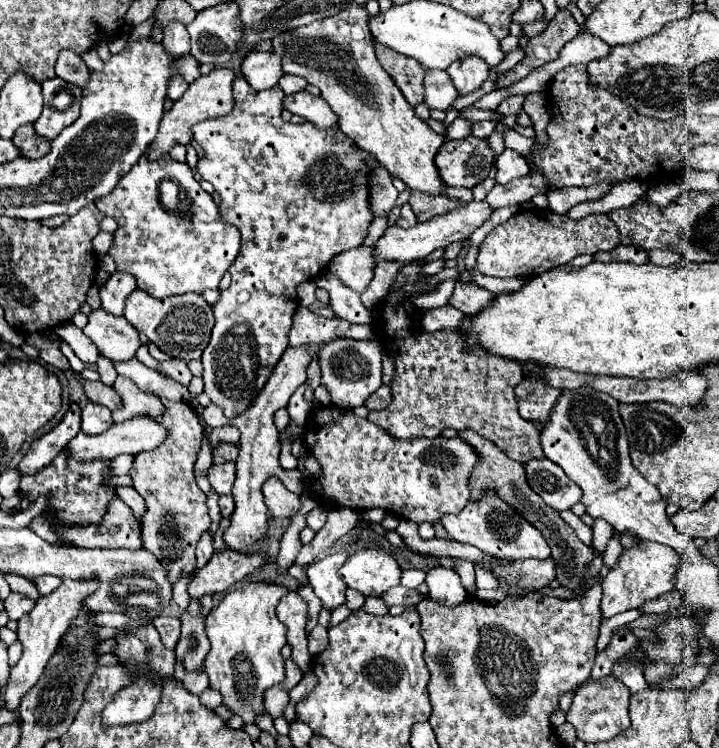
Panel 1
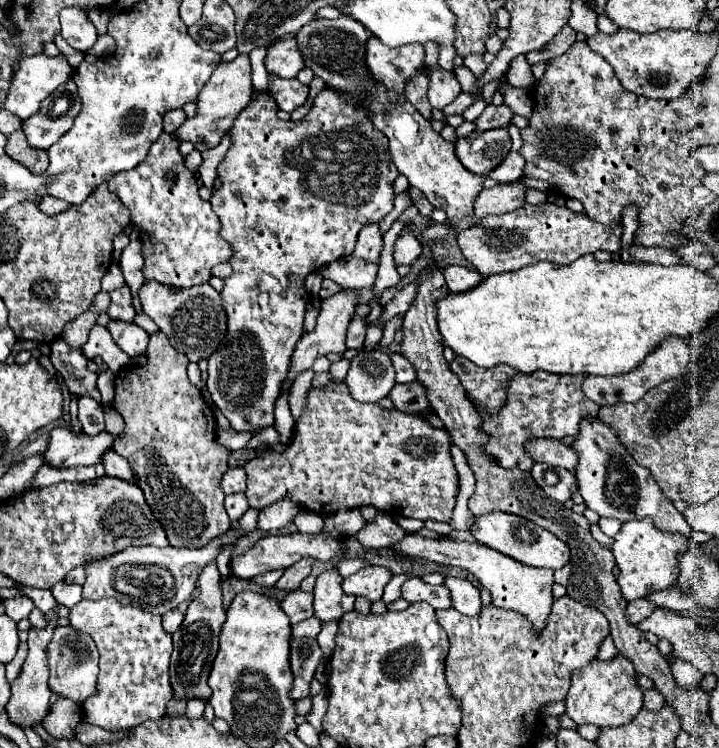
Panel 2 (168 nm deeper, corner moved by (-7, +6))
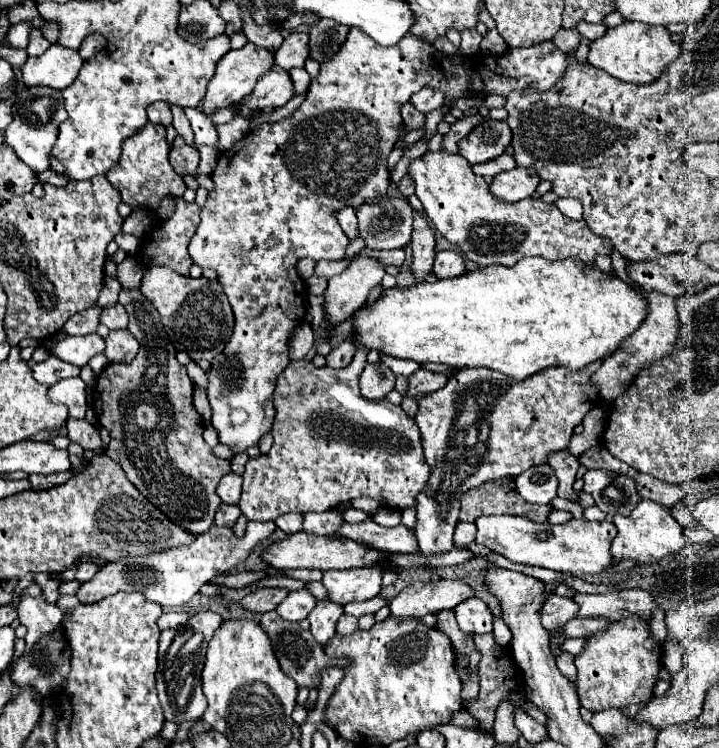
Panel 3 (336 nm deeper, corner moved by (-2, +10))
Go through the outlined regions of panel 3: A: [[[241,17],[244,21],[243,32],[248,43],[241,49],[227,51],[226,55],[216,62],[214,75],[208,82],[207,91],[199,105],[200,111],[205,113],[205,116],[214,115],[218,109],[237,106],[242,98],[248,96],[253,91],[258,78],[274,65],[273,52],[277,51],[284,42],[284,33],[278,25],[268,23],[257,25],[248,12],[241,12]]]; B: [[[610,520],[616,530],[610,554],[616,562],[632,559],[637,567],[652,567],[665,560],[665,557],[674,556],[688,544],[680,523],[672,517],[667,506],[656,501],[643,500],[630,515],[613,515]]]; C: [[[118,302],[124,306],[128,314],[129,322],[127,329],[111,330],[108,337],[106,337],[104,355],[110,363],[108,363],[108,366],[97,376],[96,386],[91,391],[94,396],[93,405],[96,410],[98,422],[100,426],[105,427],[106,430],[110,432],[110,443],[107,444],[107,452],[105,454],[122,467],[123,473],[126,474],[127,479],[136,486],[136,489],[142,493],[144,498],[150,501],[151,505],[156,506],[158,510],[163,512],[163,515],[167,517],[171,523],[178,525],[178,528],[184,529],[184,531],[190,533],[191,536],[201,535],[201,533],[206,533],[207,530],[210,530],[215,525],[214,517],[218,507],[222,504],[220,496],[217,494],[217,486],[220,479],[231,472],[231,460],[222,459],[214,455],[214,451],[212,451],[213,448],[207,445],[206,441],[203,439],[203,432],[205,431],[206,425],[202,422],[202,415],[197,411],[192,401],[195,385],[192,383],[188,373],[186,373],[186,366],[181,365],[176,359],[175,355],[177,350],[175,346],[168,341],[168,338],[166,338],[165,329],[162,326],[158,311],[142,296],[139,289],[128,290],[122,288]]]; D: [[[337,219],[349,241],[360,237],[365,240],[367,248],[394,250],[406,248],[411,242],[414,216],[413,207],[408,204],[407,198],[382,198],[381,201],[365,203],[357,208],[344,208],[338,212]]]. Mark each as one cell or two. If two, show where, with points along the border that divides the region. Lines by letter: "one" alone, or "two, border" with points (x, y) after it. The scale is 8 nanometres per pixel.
A: two, border (248, 42), (251, 41), (272, 52)
B: one
C: two, border (127, 328), (136, 338), (139, 345), (137, 352), (128, 362), (110, 363)
D: two, border (355, 208), (357, 222), (359, 236)

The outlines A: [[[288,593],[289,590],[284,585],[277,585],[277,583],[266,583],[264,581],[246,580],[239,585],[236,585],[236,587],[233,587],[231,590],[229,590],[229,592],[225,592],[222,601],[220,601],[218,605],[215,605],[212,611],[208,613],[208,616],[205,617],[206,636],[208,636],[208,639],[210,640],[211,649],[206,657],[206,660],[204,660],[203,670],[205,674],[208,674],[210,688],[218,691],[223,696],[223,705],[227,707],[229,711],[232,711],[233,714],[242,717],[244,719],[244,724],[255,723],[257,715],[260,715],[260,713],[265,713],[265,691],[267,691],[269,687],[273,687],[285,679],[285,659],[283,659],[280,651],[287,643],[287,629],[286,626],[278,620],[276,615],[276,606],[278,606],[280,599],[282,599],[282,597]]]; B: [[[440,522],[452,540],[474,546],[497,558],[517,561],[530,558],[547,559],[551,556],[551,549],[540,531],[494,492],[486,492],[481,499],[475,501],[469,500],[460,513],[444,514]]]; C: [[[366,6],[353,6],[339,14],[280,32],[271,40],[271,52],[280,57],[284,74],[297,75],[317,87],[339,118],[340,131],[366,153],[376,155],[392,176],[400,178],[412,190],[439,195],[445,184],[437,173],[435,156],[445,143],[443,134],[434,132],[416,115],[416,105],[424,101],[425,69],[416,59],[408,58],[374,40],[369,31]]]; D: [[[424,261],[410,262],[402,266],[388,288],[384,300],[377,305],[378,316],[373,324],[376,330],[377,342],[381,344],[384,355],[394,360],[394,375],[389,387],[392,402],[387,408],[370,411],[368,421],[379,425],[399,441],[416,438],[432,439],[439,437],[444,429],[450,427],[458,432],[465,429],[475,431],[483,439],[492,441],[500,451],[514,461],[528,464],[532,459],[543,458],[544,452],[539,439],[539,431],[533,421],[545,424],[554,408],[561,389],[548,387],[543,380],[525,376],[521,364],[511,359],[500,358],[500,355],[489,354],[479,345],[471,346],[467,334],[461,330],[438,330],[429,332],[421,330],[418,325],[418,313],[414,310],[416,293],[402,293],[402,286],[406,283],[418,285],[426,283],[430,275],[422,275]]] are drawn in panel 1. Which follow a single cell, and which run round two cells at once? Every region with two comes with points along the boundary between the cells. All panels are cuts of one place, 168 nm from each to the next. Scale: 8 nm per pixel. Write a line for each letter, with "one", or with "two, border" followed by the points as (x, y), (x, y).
A: one
B: one
C: two, border (373, 39), (372, 43), (377, 61), (398, 87), (405, 100), (414, 108)
D: two, border (525, 376), (513, 388), (513, 392), (519, 414), (532, 422)

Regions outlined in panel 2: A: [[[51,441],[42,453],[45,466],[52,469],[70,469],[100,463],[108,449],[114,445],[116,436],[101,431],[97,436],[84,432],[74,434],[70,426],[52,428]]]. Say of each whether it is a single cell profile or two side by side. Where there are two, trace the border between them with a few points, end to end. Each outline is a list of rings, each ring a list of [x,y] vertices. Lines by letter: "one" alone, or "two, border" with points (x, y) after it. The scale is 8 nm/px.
A: one

